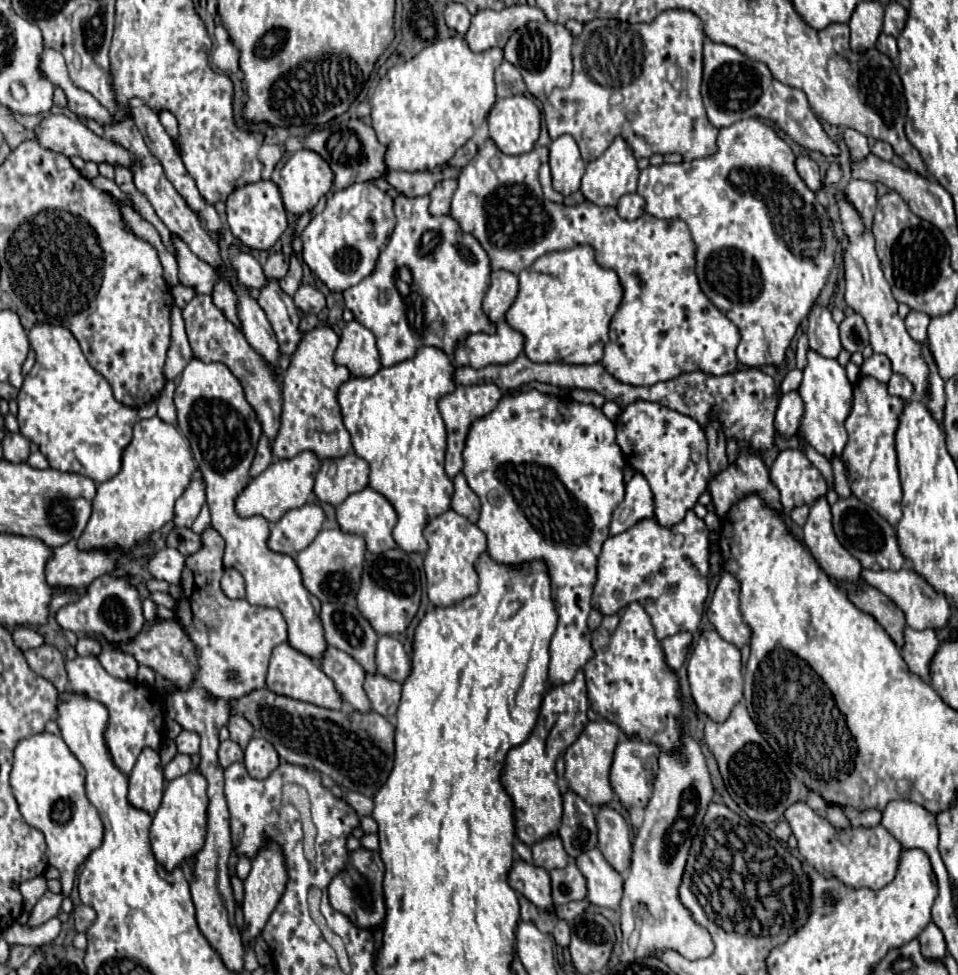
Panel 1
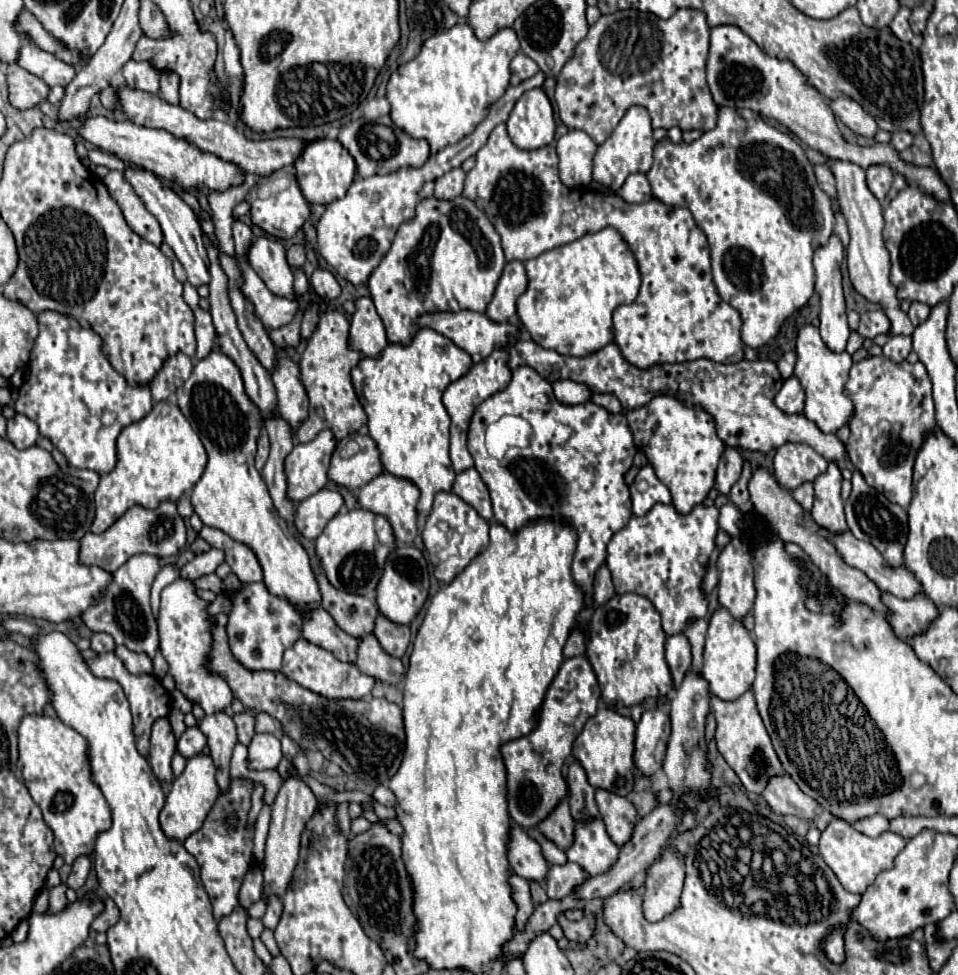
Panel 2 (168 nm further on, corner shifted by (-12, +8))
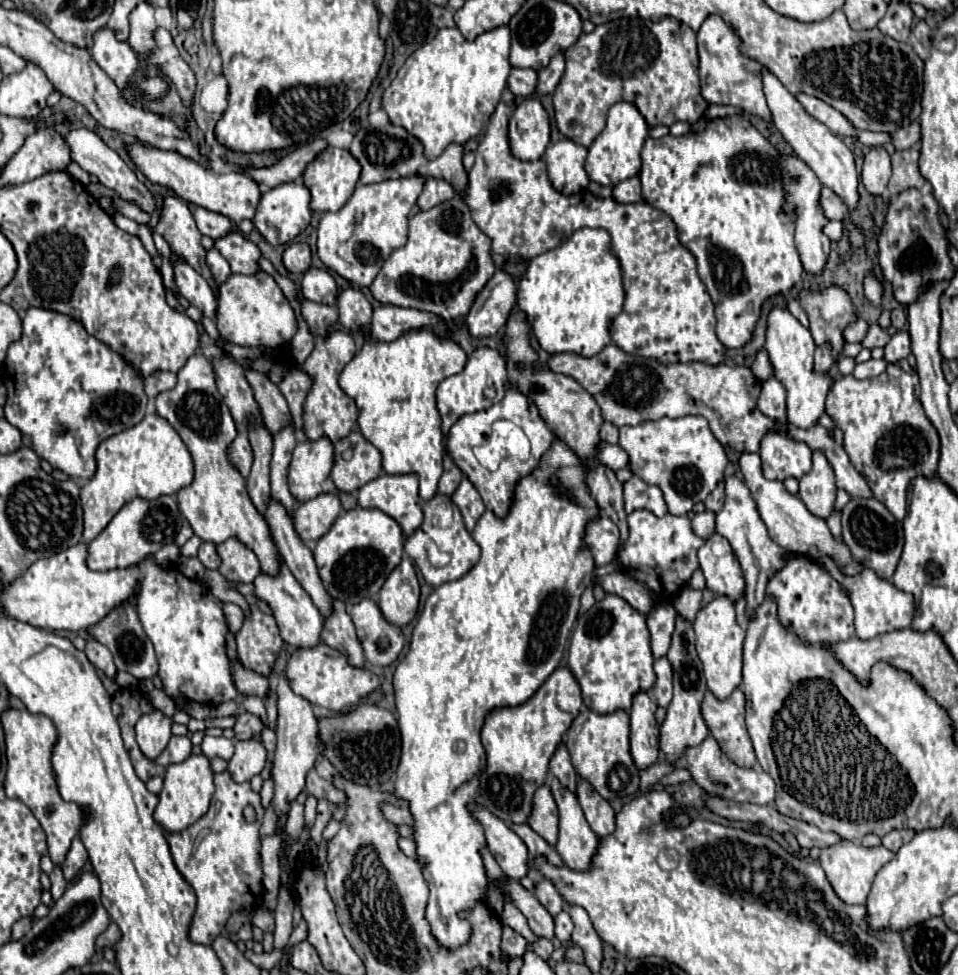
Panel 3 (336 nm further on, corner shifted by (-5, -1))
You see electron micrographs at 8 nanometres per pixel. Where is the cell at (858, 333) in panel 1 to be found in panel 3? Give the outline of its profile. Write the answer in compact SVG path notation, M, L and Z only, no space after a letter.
M872 324L872 326L868 328L864 340L862 340L862 346L872 350L872 348L876 348L876 346L886 346L888 340L890 340L890 334L888 334L884 328L880 328L878 324Z

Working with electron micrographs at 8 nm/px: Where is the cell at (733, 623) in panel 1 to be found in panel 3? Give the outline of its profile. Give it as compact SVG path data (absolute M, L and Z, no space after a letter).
M714 534L706 540L706 544L698 550L700 568L706 576L706 586L716 596L726 596L734 604L744 598L744 576L726 538Z

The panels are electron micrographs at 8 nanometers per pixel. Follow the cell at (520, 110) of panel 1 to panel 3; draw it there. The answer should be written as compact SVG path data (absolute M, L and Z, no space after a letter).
M524 98L510 116L510 150L518 160L542 158L550 142L550 122L538 98Z

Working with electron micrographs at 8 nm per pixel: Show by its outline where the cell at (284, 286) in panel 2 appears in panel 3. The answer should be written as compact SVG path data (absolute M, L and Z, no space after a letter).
M234 232L226 238L220 238L214 242L214 246L220 250L220 254L230 262L232 272L240 272L240 274L256 274L260 272L258 260L262 258L260 248L246 240L240 232Z

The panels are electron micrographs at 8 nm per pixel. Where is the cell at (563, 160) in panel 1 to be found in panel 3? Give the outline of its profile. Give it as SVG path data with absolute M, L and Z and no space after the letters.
M568 138L546 148L544 160L552 186L562 194L578 194L588 188L588 174L584 170L588 150Z

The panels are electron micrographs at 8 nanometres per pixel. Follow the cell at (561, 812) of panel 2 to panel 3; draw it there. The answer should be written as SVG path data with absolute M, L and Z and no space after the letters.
M542 786L534 794L534 810L528 818L528 826L540 834L550 846L558 842L558 808L548 786Z

